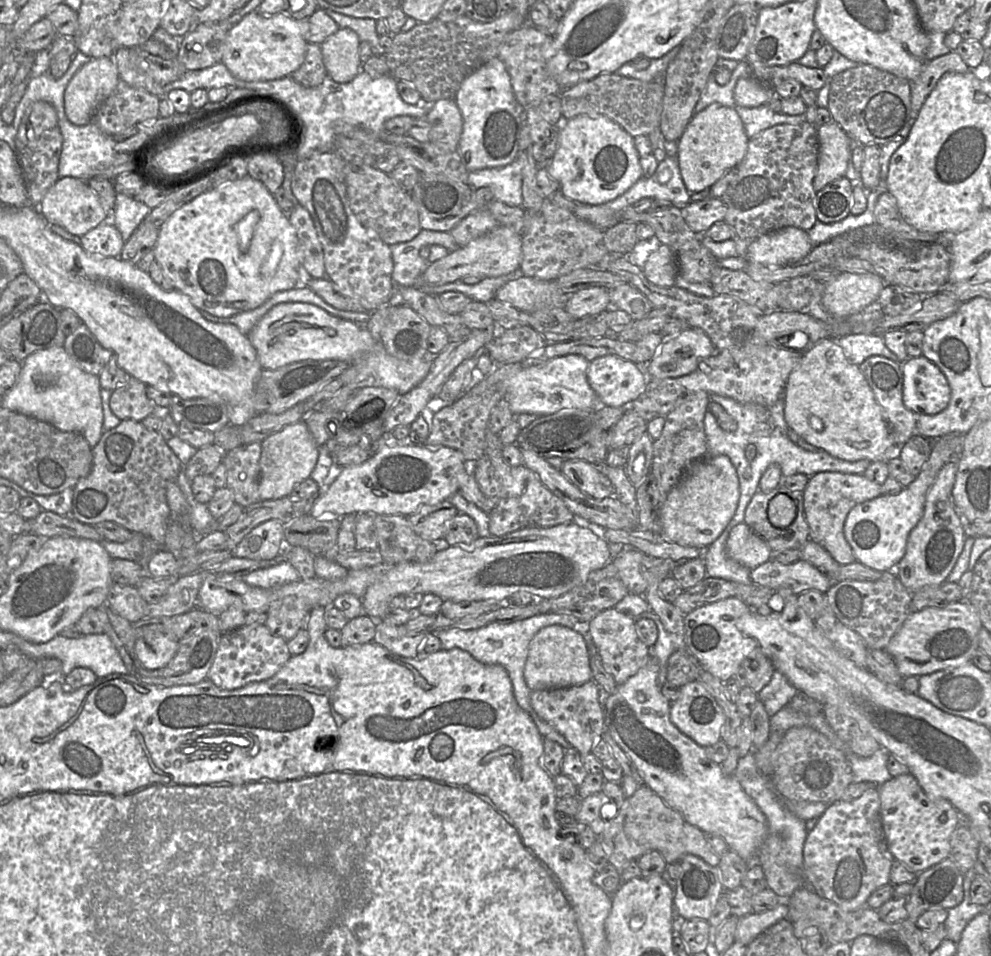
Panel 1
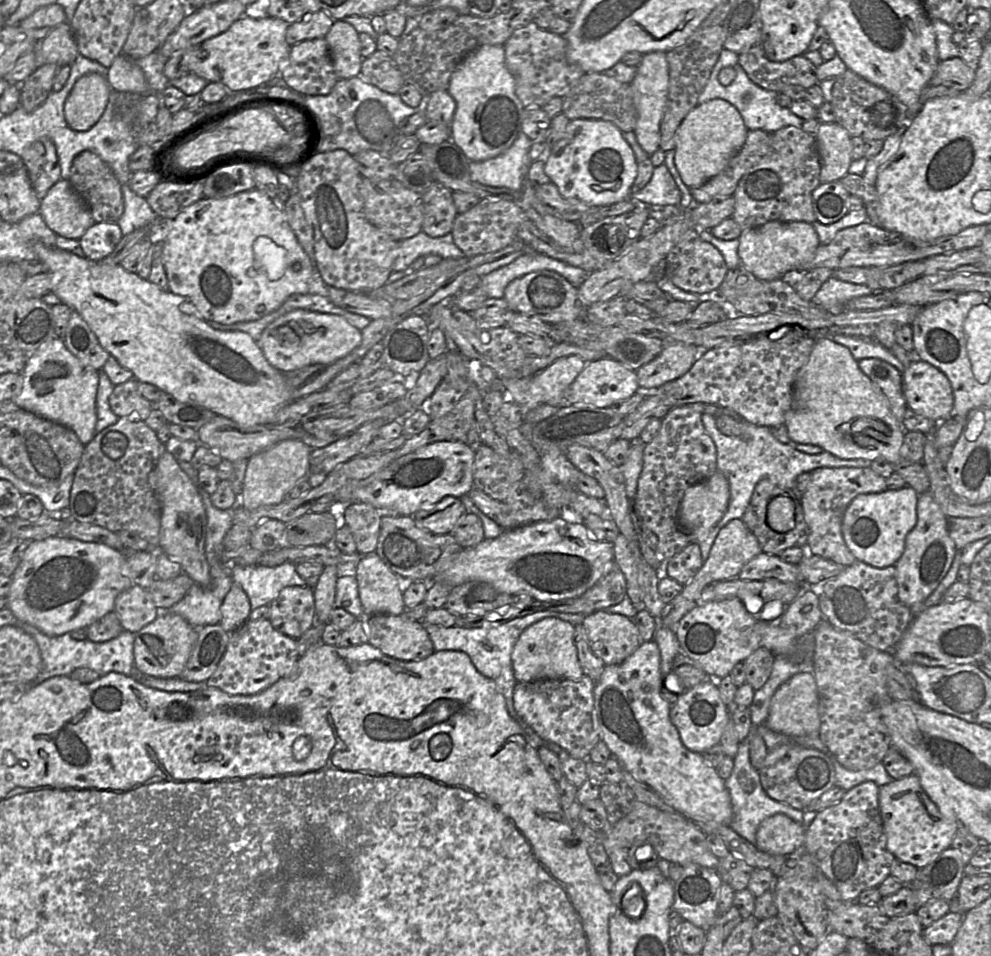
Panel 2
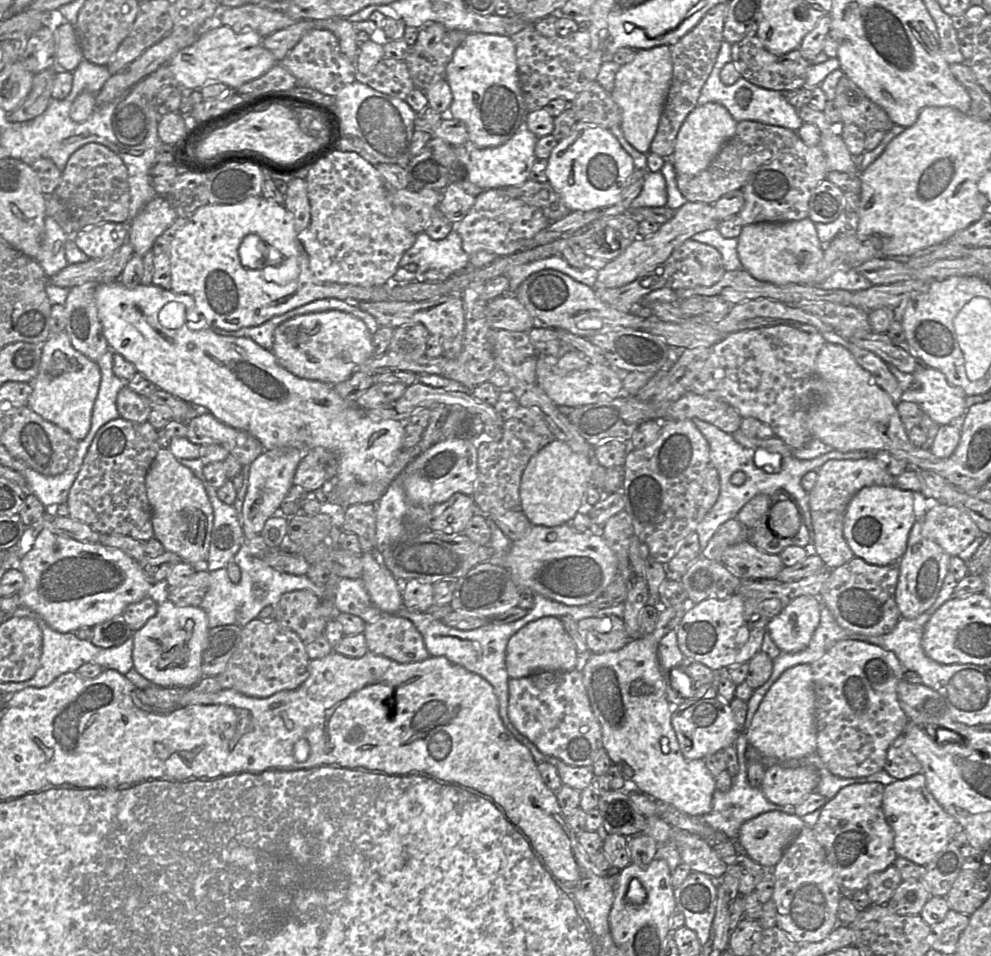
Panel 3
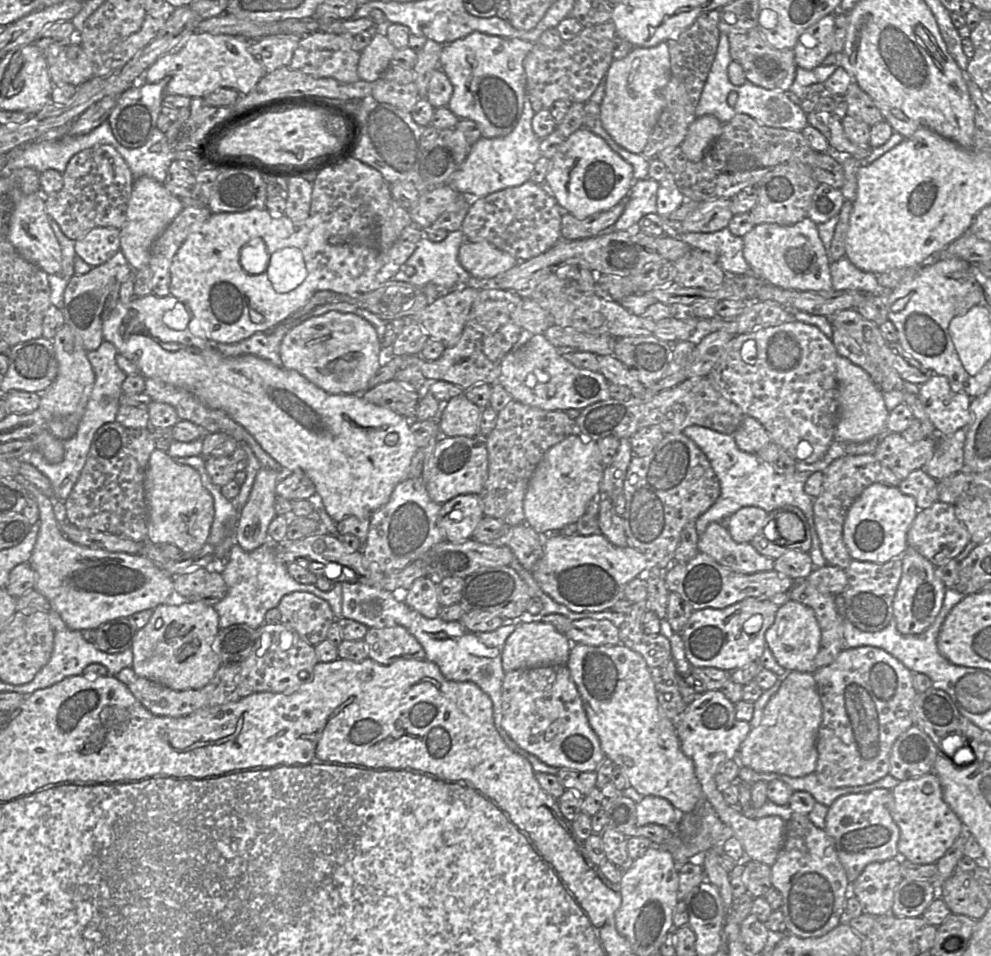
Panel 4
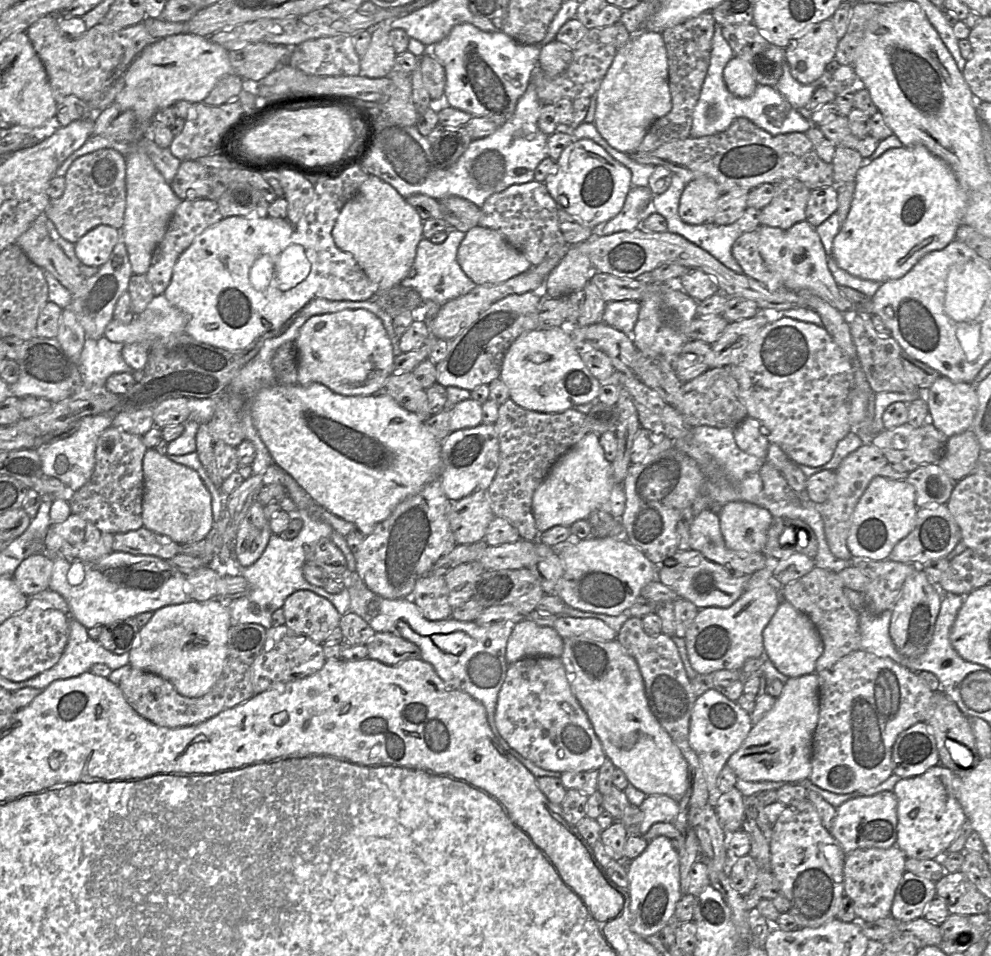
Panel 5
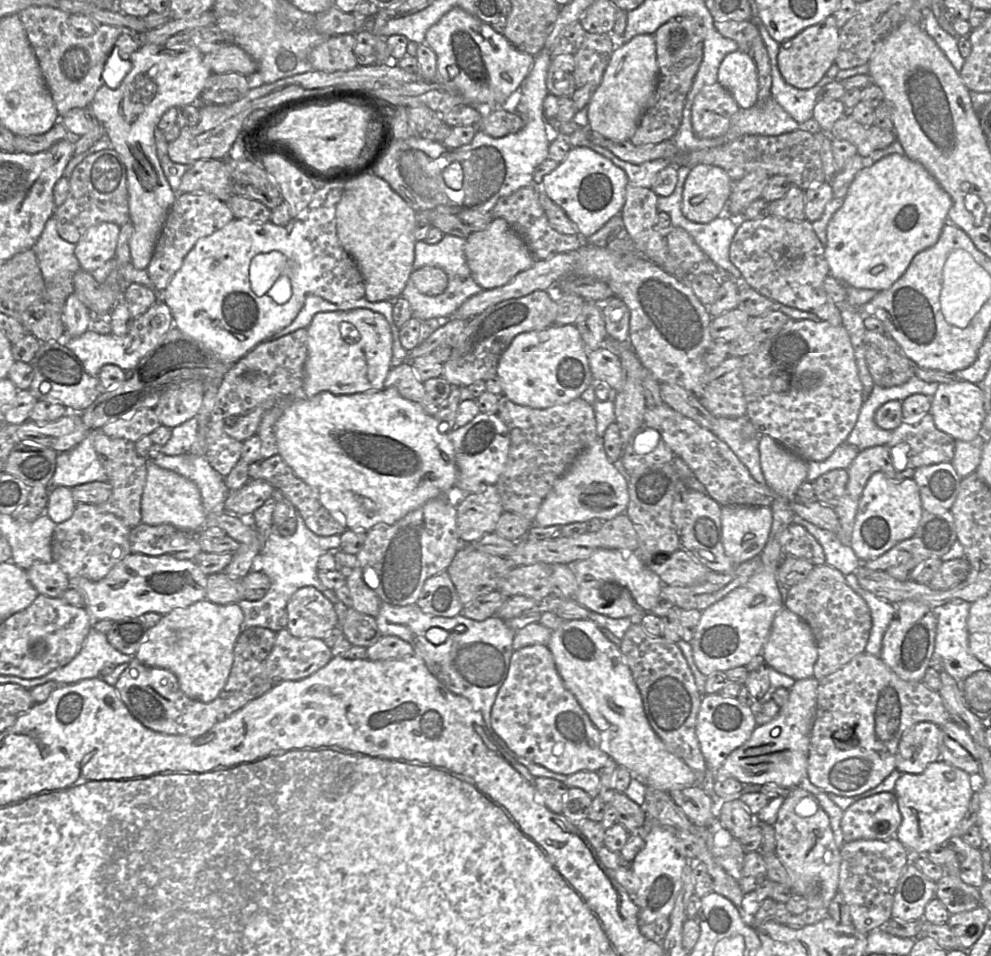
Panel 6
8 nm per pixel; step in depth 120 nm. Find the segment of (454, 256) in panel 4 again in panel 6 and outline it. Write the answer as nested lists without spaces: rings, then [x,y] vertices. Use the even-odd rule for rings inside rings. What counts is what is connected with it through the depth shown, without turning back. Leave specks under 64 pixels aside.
[[[444,234],[443,239],[436,244],[428,244],[425,241],[416,241],[412,271],[416,271],[423,266],[439,267],[446,272],[448,276],[448,285],[442,294],[428,296],[422,294],[416,288],[412,280],[409,279],[401,296],[410,303],[413,317],[416,317],[421,321],[431,318],[449,319],[468,298],[483,291],[472,278],[464,253],[465,244],[466,239],[449,234]]]

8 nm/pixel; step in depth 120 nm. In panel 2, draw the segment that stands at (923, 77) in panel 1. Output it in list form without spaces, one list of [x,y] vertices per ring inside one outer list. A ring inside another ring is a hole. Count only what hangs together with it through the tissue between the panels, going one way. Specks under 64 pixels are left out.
[[[960,57],[939,61],[937,69],[920,94],[921,108],[934,97],[955,96],[966,91],[975,79],[975,66]]]

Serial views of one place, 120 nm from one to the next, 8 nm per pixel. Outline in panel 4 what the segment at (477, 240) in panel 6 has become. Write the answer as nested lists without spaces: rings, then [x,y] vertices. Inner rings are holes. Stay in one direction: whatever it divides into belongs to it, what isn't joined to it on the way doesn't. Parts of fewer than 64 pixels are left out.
[[[467,240],[459,248],[458,261],[473,278],[478,280],[491,280],[519,262],[487,241]]]

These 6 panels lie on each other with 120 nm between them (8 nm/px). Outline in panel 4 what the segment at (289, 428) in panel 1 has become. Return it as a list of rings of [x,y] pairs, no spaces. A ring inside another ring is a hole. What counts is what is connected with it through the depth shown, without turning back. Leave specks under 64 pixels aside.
[[[261,467],[247,502],[239,510],[235,542],[247,551],[253,551],[268,539],[268,526],[276,513],[273,507],[278,472]]]

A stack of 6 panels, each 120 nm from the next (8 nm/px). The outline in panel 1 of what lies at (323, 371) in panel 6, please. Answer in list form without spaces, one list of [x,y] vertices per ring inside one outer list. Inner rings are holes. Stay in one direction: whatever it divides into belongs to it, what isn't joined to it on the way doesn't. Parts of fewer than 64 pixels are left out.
[[[286,302],[272,307],[247,335],[257,352],[263,369],[276,370],[283,366],[305,360],[339,360],[365,363],[372,375],[373,386],[396,390],[403,395],[418,385],[428,374],[432,358],[427,355],[421,360],[405,361],[391,356],[380,340],[375,340],[365,325],[336,317],[310,303]]]

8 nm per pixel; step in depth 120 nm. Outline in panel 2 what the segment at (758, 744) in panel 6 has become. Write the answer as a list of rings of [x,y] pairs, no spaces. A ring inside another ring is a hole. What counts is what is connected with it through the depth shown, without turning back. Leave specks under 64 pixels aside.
[[[802,672],[784,682],[773,694],[764,723],[772,731],[789,736],[817,737],[820,734],[819,697],[815,677]]]

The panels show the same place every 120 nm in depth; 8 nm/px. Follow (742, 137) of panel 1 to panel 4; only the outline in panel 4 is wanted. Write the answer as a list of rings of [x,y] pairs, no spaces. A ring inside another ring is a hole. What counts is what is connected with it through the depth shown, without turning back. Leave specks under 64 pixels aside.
[[[715,116],[697,117],[690,125],[687,135],[680,145],[686,158],[699,162],[722,133],[723,125]]]

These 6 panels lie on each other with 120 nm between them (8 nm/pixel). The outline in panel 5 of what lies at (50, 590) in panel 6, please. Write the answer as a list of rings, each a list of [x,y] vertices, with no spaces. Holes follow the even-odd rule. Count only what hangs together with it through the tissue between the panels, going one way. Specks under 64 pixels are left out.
[[[36,553],[25,558],[13,574],[13,579],[27,596],[49,589],[53,559],[45,553]]]

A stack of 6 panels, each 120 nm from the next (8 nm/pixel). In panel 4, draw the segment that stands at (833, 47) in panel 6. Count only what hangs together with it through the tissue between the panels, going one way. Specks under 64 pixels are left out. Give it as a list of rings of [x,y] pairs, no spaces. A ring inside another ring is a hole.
[[[836,13],[823,17],[805,30],[793,47],[797,67],[812,70],[831,54]]]

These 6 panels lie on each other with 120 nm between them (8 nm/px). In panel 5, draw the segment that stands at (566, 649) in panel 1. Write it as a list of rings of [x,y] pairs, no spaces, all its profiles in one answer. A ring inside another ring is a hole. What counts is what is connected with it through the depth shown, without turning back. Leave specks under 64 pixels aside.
[[[528,619],[515,624],[506,646],[506,661],[512,664],[526,657],[560,658],[564,640],[553,627],[539,626]]]

